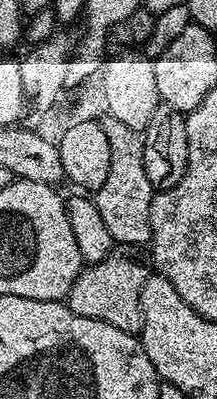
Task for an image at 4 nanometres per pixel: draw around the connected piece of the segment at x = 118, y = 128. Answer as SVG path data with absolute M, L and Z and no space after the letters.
M108 116L100 119L103 132L107 132L107 144L111 144L111 172L107 172L107 180L95 191L95 201L99 208L99 216L107 224L107 232L111 232L114 243L125 246L141 246L153 237L151 232L151 200L154 188L151 180L147 180L147 168L143 168L144 137L138 131L127 128L119 120Z

